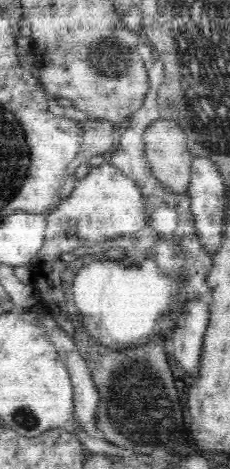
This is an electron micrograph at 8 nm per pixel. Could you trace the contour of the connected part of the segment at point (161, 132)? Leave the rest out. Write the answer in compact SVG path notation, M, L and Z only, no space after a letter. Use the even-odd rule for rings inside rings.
M160 118L143 133L145 153L152 175L172 193L181 195L189 191L193 155L187 150L187 135L174 118Z

